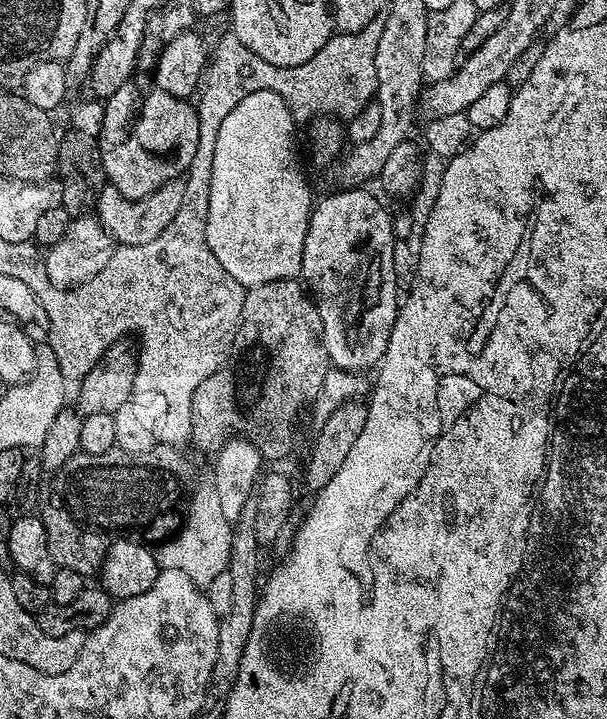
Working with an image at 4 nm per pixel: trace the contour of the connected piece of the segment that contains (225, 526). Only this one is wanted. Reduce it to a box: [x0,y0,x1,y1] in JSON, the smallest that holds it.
[155,487,233,588]

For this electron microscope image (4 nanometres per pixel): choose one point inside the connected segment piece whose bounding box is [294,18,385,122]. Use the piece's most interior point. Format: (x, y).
(346, 63)

